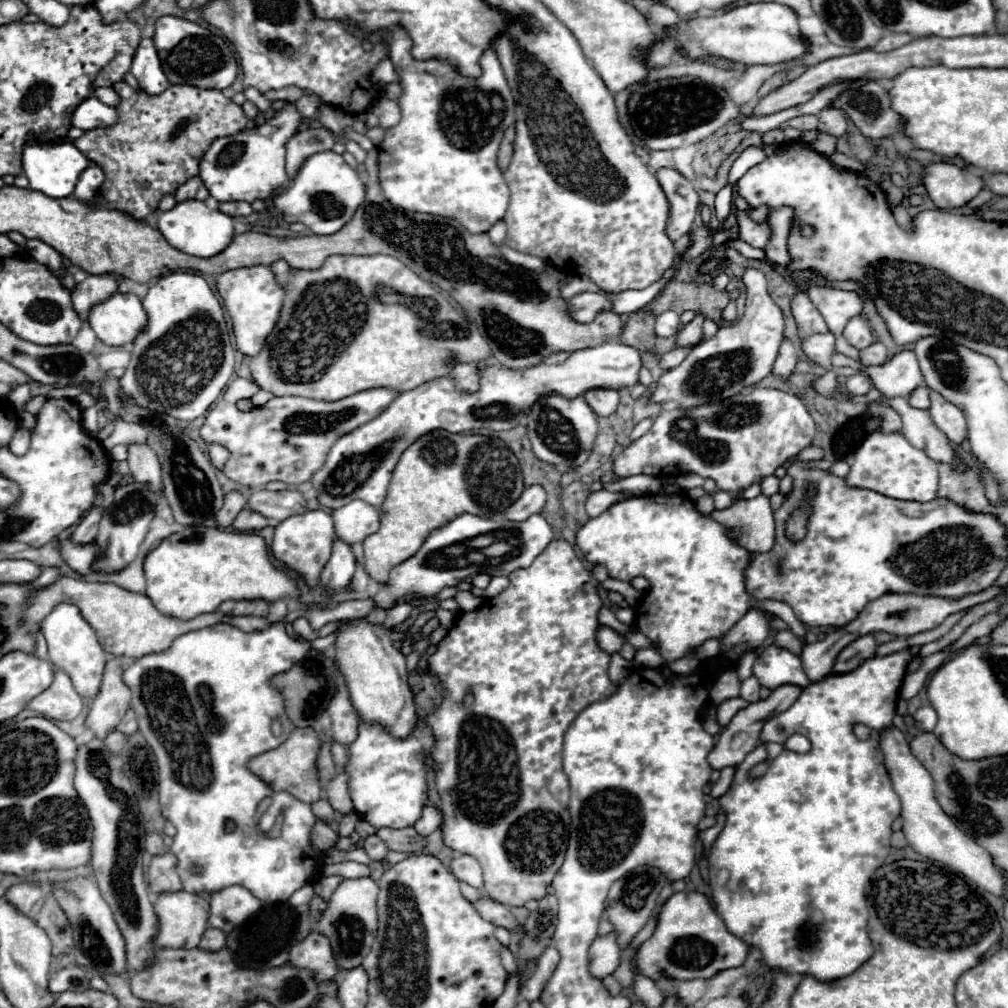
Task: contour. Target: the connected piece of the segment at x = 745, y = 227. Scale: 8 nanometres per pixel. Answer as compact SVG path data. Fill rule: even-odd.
M736 210L736 226L738 226L738 240L744 240L754 248L766 248L770 240L768 220L754 222L744 210Z

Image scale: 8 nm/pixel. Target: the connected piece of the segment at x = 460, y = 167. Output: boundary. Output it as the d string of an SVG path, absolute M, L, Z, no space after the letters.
M396 26L390 34L390 60L400 74L402 96L398 100L398 106L402 110L402 118L396 126L386 130L386 136L378 146L382 192L390 204L402 210L454 218L472 234L488 232L498 220L504 218L508 210L510 190L502 172L498 170L496 152L504 138L504 130L516 120L514 98L504 78L498 56L494 48L486 48L480 58L482 76L468 78L462 76L458 68L446 60L414 60L410 50L412 40L408 32L402 26Z

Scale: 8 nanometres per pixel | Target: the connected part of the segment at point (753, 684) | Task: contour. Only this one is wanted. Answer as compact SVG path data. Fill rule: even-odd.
M754 676L746 678L742 682L742 688L740 688L740 698L746 700L746 702L758 702L760 700L760 684Z

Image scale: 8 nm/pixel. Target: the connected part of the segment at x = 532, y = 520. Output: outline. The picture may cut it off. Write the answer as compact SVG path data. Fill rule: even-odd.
M472 514L458 516L444 528L434 530L412 558L398 564L390 572L388 584L384 584L382 590L374 596L374 602L380 608L392 608L394 602L408 592L434 596L446 586L456 586L462 580L470 580L476 572L486 572L490 576L510 576L514 570L528 568L532 560L552 542L552 538L552 526L544 520L542 514L534 514L524 522L512 522L504 514L494 518L480 518ZM502 540L508 542L508 552L494 556L490 548Z

